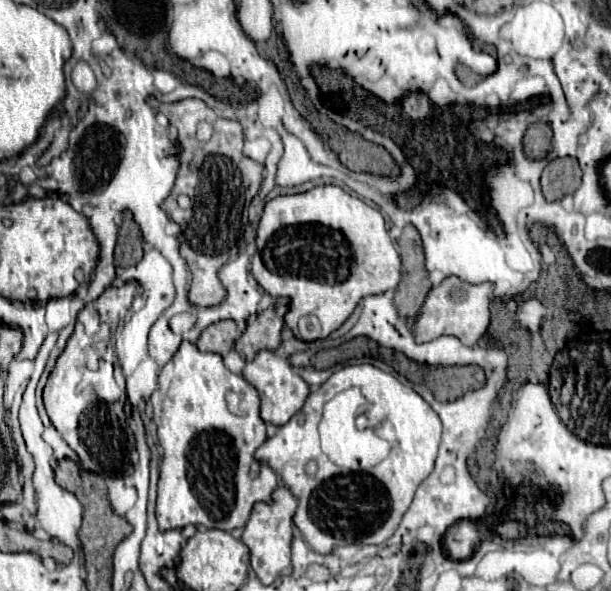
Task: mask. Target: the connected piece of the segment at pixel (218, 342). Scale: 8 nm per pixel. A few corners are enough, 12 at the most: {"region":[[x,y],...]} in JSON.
{"region":[[217,321],[201,333],[201,351],[227,355],[239,337],[235,321]]}

